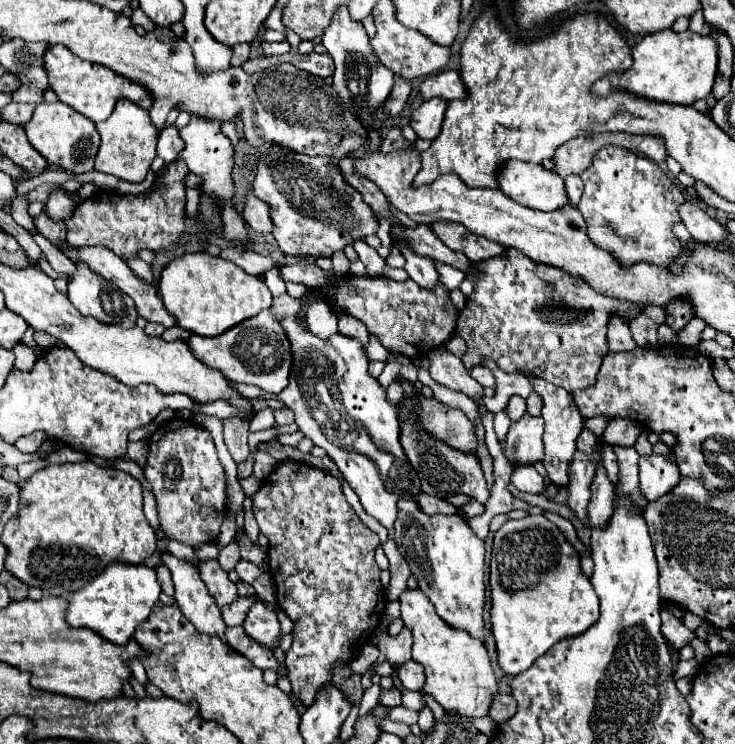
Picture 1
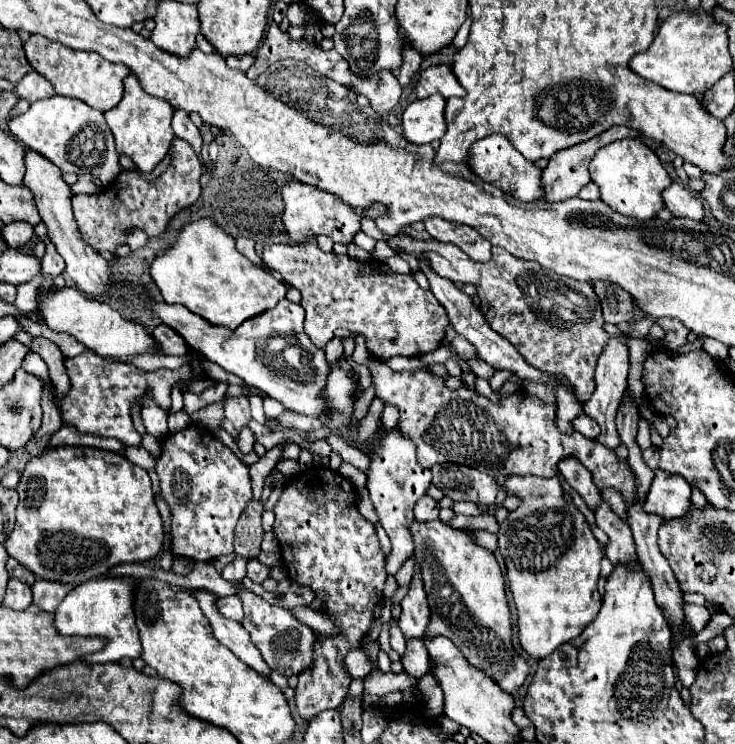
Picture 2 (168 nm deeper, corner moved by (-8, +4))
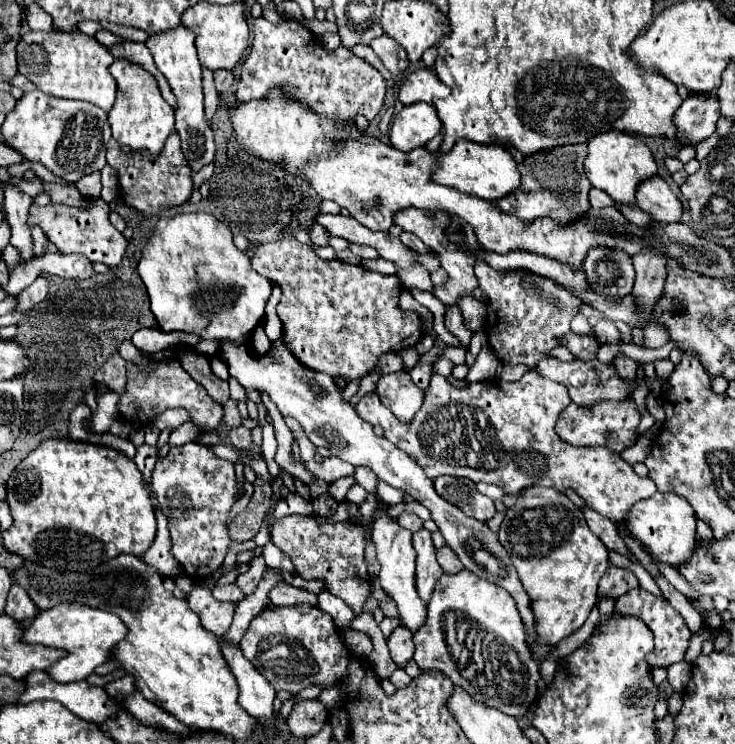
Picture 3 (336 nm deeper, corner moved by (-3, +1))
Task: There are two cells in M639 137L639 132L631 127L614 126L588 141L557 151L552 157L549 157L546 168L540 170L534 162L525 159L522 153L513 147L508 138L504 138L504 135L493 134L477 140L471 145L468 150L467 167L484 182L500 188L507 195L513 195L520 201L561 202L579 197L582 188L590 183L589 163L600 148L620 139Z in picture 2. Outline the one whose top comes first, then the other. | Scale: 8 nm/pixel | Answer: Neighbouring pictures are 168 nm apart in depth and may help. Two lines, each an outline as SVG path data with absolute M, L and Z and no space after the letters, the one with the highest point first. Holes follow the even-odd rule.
M614 126L588 141L578 143L572 147L567 147L561 151L557 151L549 157L548 165L541 170L541 184L543 187L543 194L541 200L545 202L554 203L561 202L562 200L579 197L582 188L590 183L591 178L588 177L589 163L592 161L594 155L598 150L613 141L627 138L639 138L638 131L633 130L631 127Z
M488 135L472 144L468 150L467 167L484 182L500 188L520 201L531 202L542 198L541 170L534 162L525 159L504 135Z

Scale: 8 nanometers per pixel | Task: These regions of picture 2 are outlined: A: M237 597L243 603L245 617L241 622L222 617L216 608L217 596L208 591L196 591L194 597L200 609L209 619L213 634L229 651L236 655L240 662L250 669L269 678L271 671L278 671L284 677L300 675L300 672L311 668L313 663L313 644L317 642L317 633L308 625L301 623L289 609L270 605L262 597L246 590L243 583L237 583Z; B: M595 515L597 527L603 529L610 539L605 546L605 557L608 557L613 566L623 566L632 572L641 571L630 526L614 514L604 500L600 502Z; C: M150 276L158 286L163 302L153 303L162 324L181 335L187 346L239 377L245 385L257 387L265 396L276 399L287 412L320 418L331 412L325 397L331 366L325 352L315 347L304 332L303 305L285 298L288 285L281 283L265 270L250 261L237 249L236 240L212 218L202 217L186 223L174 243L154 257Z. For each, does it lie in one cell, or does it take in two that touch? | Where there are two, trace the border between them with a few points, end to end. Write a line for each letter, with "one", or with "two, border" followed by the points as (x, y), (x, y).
A: two, border (241, 622), (241, 626), (249, 635), (249, 640), (259, 651), (261, 658), (271, 670)
B: one
C: two, border (284, 298), (273, 307), (248, 318), (234, 328), (213, 325), (182, 304), (163, 302)

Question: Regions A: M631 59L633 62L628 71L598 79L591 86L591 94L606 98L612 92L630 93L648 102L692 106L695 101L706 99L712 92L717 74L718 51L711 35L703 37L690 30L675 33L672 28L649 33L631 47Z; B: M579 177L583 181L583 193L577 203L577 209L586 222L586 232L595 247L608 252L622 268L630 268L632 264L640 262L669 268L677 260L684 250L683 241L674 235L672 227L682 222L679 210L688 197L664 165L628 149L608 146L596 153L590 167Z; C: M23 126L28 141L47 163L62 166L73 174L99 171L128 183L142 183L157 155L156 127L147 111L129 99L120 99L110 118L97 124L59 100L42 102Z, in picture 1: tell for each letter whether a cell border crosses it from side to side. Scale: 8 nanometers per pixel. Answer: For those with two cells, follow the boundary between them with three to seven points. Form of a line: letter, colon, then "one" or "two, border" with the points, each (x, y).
A: one
B: one
C: two, border (95, 124), (96, 131), (100, 135), (100, 141), (93, 159), (93, 170)

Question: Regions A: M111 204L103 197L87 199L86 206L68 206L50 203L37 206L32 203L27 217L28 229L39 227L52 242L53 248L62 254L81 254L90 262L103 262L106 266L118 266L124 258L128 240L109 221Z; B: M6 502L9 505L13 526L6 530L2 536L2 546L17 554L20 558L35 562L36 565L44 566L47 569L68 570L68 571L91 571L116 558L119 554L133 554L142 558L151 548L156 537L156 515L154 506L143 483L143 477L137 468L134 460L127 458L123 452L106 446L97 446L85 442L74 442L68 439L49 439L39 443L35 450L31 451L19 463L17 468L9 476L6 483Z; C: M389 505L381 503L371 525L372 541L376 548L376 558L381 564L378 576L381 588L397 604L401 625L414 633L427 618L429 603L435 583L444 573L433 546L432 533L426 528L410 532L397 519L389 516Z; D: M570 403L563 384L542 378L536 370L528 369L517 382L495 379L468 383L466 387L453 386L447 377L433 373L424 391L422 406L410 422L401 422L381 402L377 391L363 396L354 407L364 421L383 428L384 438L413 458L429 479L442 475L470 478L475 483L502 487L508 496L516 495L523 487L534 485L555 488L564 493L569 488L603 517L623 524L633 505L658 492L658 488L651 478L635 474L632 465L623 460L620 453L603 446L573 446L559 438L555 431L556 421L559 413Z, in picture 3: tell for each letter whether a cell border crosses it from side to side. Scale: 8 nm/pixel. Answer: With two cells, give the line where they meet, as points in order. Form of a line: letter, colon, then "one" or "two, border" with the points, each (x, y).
A: one
B: one
C: two, border (412, 533), (411, 543), (415, 552), (414, 586), (416, 594), (426, 605)
D: one

